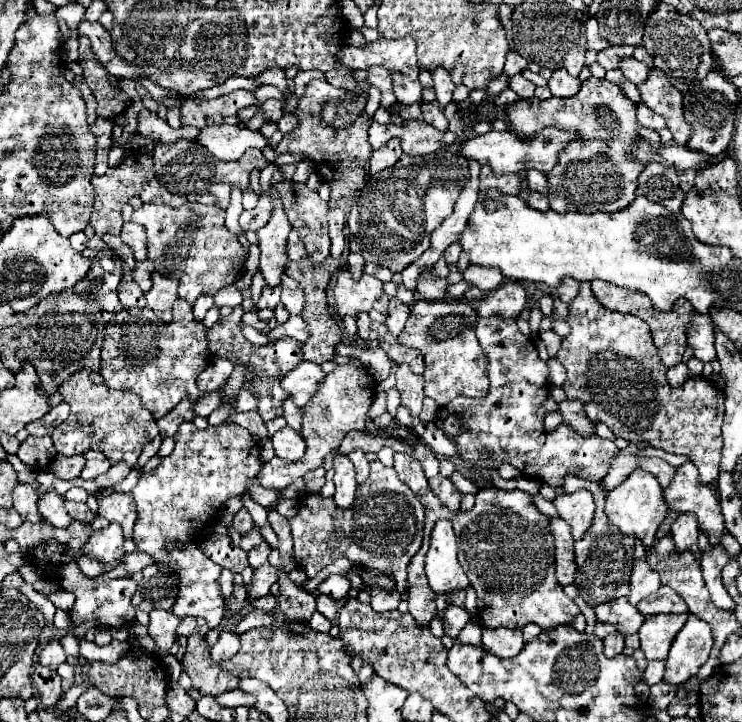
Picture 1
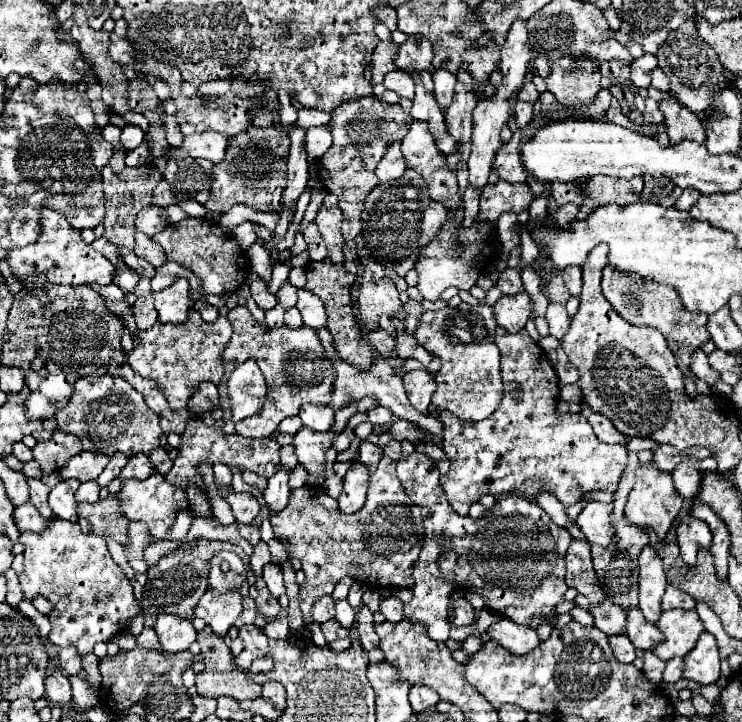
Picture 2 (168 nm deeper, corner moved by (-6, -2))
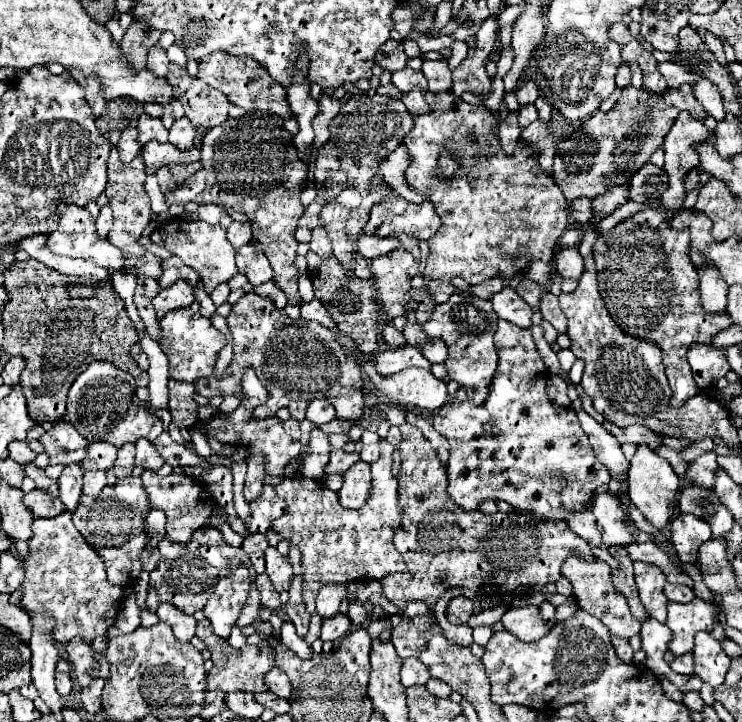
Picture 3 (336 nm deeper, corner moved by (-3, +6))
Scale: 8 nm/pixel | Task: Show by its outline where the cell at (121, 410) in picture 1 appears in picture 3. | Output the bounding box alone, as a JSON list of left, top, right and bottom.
[63,362,163,448]

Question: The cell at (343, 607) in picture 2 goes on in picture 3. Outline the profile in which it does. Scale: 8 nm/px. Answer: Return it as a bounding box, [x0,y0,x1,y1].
[347,602,369,624]

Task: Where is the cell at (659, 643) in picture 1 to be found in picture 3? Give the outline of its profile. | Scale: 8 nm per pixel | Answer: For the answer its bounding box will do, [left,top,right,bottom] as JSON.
[667,598,715,656]

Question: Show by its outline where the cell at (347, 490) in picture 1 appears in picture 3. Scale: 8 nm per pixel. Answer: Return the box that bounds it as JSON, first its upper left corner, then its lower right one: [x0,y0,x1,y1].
[339,460,371,508]

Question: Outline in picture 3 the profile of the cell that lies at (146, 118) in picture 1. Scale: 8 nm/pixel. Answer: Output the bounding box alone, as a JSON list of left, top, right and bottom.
[169,116,197,150]

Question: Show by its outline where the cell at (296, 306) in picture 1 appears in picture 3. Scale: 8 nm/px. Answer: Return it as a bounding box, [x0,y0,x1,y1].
[301,300,335,328]

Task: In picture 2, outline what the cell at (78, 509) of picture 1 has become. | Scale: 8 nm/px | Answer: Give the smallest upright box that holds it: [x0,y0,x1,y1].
[78,496,130,546]

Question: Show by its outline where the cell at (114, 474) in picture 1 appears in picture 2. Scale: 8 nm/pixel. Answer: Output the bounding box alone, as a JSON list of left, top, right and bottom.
[120,454,156,480]

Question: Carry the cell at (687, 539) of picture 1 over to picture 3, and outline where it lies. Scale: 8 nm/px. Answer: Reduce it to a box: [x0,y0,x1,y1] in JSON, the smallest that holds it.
[671,514,711,562]

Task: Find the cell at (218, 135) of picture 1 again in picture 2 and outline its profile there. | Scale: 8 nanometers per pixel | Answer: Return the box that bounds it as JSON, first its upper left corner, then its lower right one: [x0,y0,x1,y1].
[168,132,228,164]

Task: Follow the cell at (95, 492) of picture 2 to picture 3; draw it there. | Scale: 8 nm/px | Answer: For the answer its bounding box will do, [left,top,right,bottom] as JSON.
[83,472,107,496]

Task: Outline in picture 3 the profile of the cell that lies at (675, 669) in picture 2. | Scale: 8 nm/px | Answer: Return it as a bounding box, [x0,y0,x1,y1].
[669,654,693,674]

